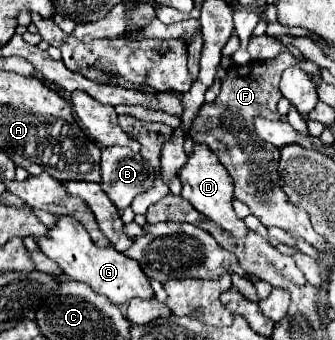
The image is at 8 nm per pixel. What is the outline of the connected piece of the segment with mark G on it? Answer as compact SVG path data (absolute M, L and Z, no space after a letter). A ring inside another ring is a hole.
M66 215L58 217L56 225L48 227L48 235L34 237L34 241L38 243L40 251L46 257L50 257L54 263L60 265L64 275L68 275L74 281L86 283L96 293L106 295L114 305L124 305L134 297L148 299L154 295L148 277L144 275L144 271L140 269L140 265L136 261L132 261L124 253L116 251L112 245L104 247L104 249L96 247L96 243L92 243L88 231L76 219L68 219Z

